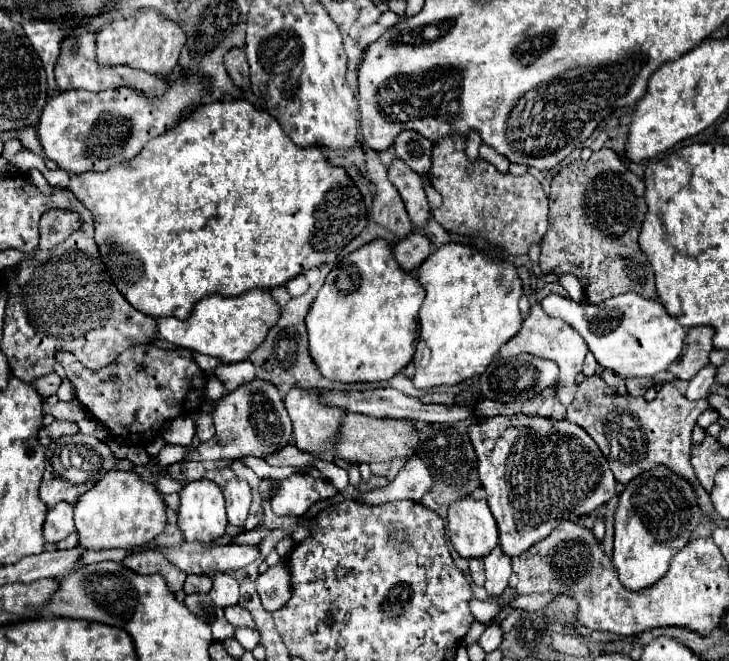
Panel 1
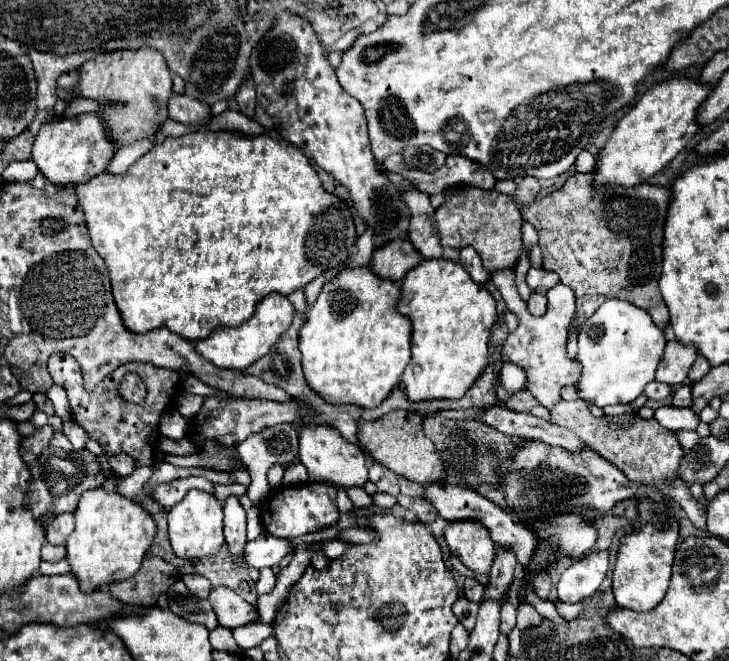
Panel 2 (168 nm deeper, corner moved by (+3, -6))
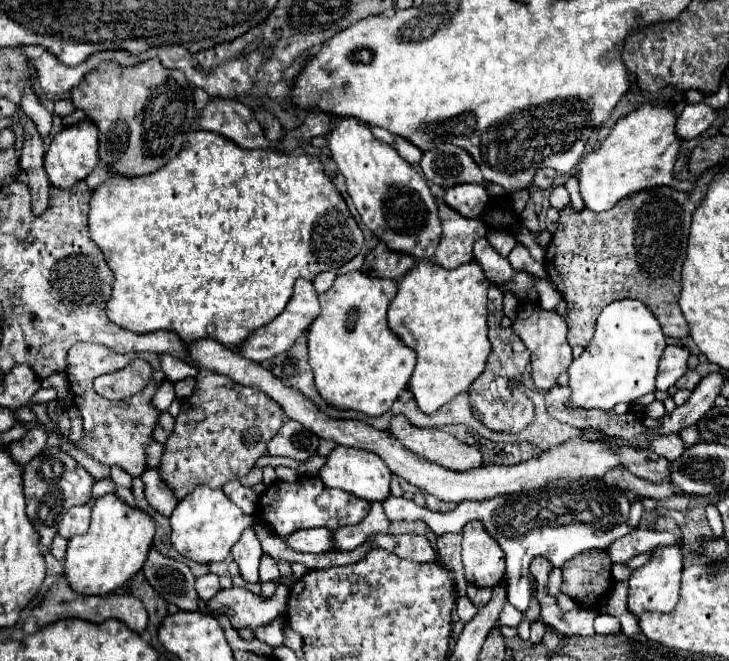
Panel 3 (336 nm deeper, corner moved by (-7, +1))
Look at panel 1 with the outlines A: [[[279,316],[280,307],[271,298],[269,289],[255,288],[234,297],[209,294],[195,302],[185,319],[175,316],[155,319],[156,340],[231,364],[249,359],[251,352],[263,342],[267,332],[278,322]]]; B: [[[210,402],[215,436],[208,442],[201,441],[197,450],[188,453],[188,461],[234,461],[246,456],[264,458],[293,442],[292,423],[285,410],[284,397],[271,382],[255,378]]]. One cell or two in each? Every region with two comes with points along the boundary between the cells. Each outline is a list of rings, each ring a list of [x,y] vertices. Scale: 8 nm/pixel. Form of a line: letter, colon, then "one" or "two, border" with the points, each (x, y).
A: one
B: one

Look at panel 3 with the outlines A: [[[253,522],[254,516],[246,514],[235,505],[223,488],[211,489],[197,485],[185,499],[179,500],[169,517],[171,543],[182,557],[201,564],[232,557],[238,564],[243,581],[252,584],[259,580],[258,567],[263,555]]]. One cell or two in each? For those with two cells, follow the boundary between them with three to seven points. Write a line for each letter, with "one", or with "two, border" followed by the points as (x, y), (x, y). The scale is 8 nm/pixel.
A: two, border (251, 526), (247, 526), (233, 543), (230, 556)

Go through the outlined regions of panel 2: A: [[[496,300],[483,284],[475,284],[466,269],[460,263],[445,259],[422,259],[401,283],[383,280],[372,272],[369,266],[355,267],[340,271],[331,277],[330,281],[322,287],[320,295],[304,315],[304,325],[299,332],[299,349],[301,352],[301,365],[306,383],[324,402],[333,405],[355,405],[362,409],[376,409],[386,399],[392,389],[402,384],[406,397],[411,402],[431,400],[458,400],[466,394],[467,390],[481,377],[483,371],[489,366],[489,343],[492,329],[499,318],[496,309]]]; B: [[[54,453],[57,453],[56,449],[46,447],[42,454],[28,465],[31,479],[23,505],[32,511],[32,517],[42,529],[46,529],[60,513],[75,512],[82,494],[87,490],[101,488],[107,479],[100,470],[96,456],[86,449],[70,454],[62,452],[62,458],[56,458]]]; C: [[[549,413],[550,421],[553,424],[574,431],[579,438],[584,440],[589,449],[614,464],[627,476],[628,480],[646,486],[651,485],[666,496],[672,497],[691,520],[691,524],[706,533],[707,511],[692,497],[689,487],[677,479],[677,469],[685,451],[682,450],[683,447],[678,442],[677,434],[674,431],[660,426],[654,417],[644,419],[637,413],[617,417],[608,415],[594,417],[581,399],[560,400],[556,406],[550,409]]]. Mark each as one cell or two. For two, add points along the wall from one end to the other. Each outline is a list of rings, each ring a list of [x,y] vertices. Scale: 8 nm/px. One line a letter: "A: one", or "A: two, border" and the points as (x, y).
A: two, border (400, 284), (396, 309), (410, 323), (410, 358), (405, 371), (401, 375), (401, 383)
B: one
C: one

